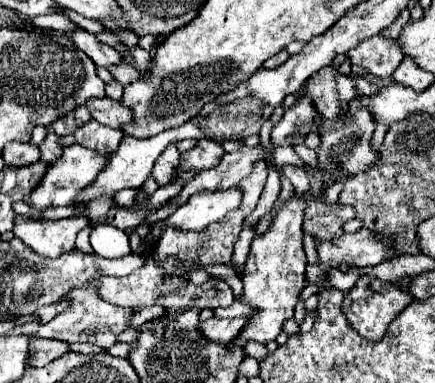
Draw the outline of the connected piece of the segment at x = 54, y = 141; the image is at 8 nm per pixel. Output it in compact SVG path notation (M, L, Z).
M48 133L44 137L44 141L38 145L38 149L40 149L40 161L54 163L60 157L60 151L62 151L62 147L58 145L58 135Z

